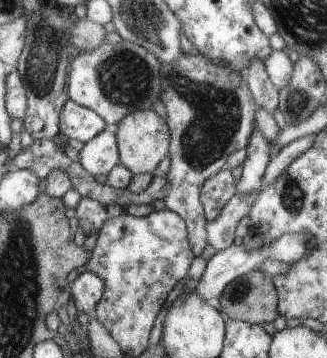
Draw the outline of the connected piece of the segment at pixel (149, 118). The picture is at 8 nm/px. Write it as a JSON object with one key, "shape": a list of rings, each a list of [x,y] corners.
{"shape":[[[151,109],[129,113],[117,126],[120,164],[129,169],[133,175],[153,173],[168,156],[168,149],[171,147],[171,127],[168,122]]]}

